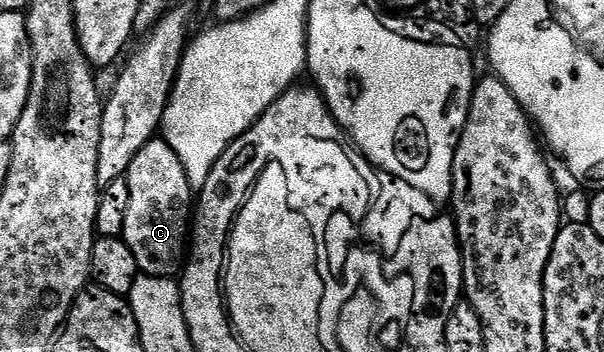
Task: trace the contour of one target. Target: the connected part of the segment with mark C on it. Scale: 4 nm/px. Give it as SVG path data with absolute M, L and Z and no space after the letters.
M152 139L137 151L137 159L129 163L126 178L129 183L129 211L125 215L123 241L129 251L133 251L140 274L174 278L184 268L189 253L189 234L193 229L193 190L185 175L185 167L181 167L177 151L173 151L167 141Z

